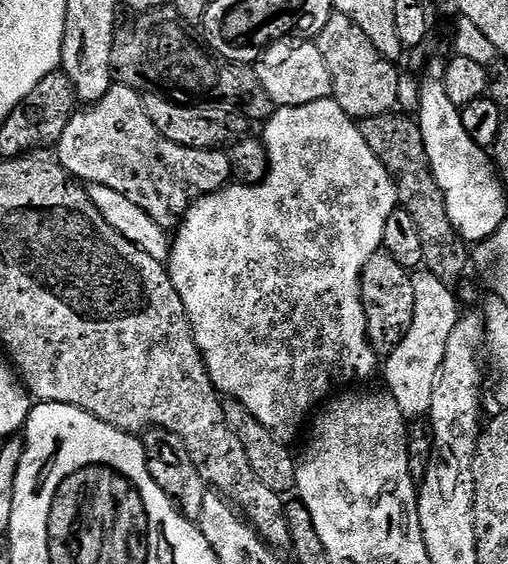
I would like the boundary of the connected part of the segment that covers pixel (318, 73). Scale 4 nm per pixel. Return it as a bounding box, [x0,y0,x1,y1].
[254,35,332,107]

